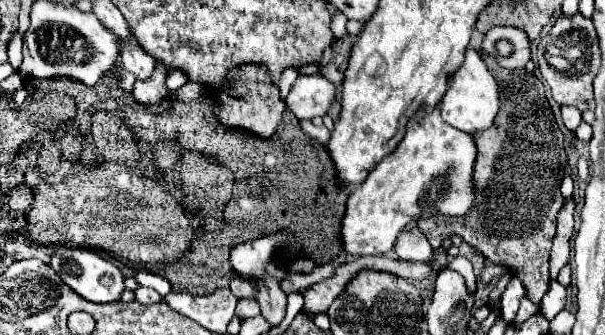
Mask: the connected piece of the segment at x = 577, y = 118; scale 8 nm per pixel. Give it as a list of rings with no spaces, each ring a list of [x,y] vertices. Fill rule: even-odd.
[[[561,107],[561,117],[569,131],[575,131],[581,123],[581,111],[577,107]]]

